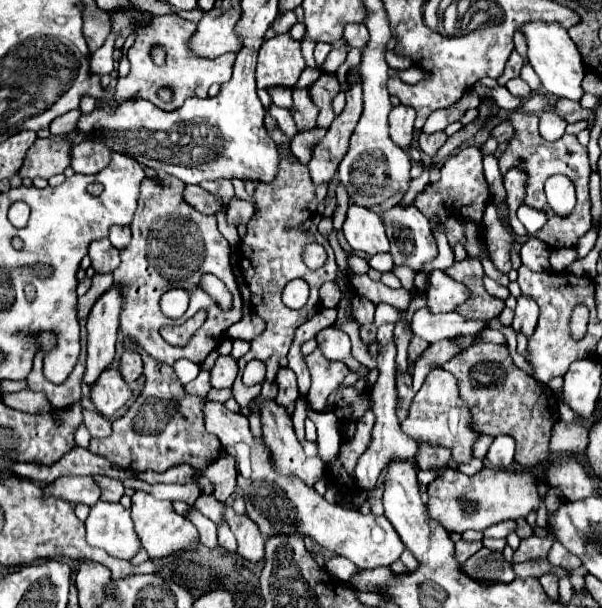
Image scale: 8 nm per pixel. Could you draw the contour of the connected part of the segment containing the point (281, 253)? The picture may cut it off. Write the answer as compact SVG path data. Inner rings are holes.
M280 129L276 131L268 131L268 135L274 139L278 153L280 153L280 163L278 163L278 175L274 181L270 183L258 183L256 191L254 191L254 217L248 223L248 231L244 237L240 237L240 265L242 265L242 275L244 281L250 289L250 301L252 301L252 309L258 317L264 319L266 327L260 335L256 335L252 339L252 347L250 351L238 359L238 377L232 385L232 395L238 401L240 407L246 407L252 399L256 399L260 395L262 383L246 387L242 383L242 371L246 367L248 361L258 359L266 365L266 375L264 381L272 383L276 379L276 371L278 371L278 361L282 357L288 355L288 349L292 345L294 339L294 331L306 323L308 319L312 319L318 309L320 309L320 301L318 301L318 289L322 283L326 281L334 281L336 277L336 261L334 261L334 251L328 245L328 239L322 233L308 233L308 229L302 225L304 221L308 221L314 213L318 203L326 197L328 191L328 183L324 185L314 185L308 173L308 167L298 163L298 161L290 161L288 159L288 151L284 151L284 147L290 145L292 137L284 135ZM306 243L320 243L324 245L324 249L328 251L328 259L324 263L324 267L320 267L318 271L310 271L304 261L302 261L302 249ZM290 279L302 279L308 283L310 287L310 297L308 303L300 309L300 311L292 311L288 307L284 307L282 303L282 289L286 285L286 281Z

